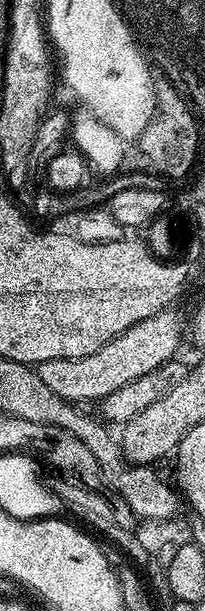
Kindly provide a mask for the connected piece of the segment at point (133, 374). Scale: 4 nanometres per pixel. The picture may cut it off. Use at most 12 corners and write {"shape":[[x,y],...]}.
{"shape":[[165,310],[82,358],[35,365],[58,398],[102,402],[179,353]]}

